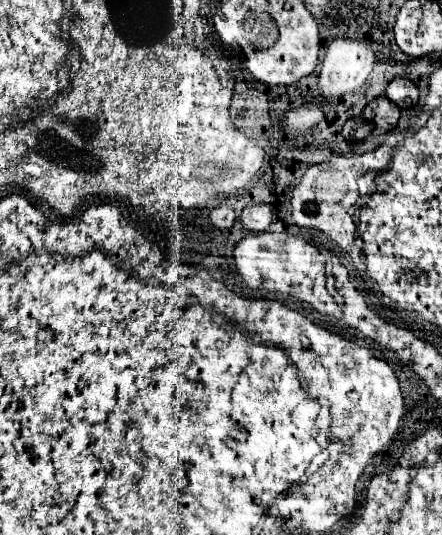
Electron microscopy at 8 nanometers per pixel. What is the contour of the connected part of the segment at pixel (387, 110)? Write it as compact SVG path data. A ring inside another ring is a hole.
M380 96L364 108L364 118L374 124L374 134L382 134L396 126L400 118L400 110L386 96Z

